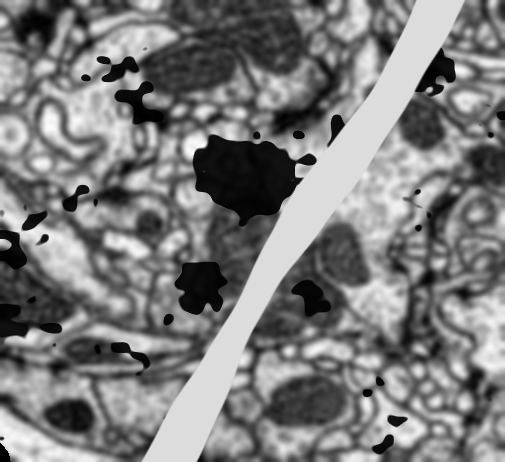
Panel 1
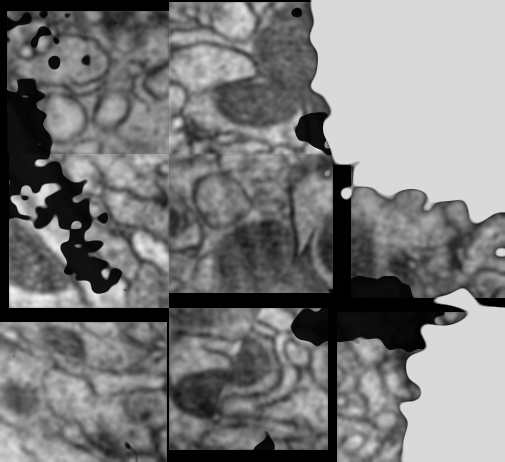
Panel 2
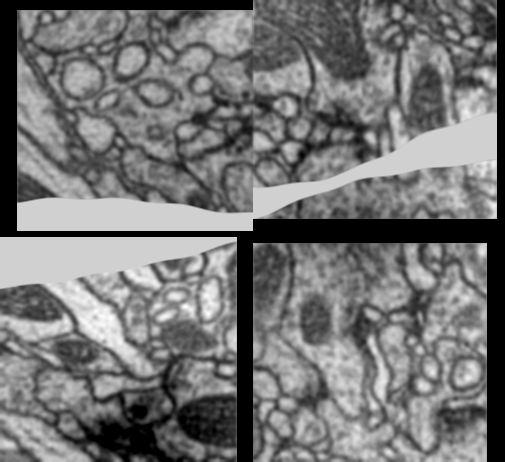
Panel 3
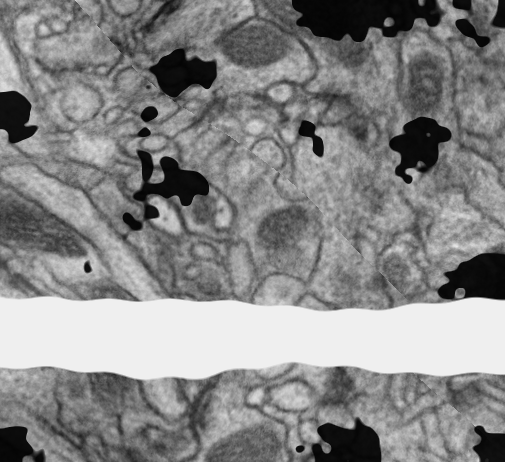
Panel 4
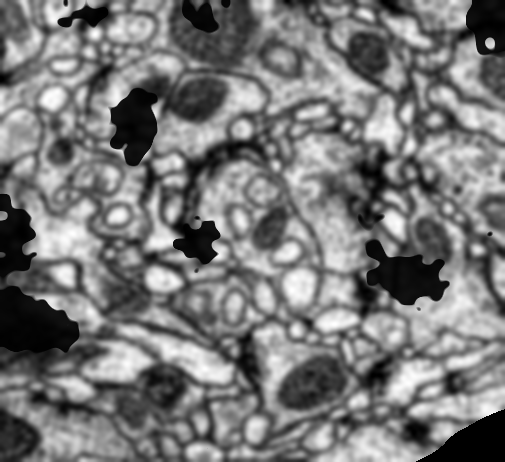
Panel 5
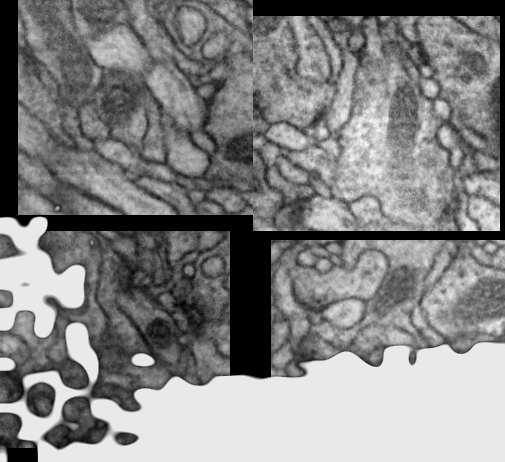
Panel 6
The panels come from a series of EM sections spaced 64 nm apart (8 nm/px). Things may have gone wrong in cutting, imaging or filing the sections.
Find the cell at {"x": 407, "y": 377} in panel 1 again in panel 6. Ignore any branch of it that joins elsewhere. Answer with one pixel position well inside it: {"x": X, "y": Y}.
{"x": 315, "y": 161}

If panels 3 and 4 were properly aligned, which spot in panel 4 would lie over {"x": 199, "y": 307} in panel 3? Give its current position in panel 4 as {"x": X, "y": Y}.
{"x": 226, "y": 268}

